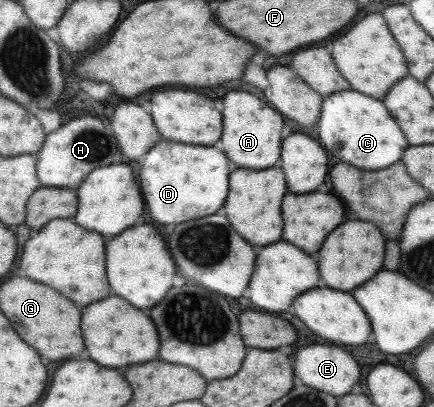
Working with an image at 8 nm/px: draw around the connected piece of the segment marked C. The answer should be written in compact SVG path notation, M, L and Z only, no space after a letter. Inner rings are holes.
M343 90L329 94L327 98L322 97L322 102L321 116L317 122L317 138L323 144L323 148L341 162L347 162L351 166L357 164L357 168L365 170L387 168L393 162L397 162L403 150L409 146L405 142L403 132L379 100L359 94L355 90Z

